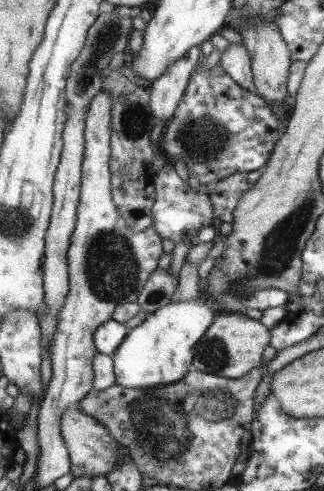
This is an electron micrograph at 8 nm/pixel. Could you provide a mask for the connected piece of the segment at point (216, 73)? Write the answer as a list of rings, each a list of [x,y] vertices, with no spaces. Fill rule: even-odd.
[[[202,60],[194,66],[184,95],[171,120],[166,122],[163,135],[162,153],[166,158],[174,165],[177,161],[182,161],[200,184],[209,186],[212,182],[228,178],[238,172],[247,174],[262,171],[269,163],[270,154],[273,154],[278,142],[278,120],[272,114],[272,108],[266,103],[265,98],[240,87],[220,64],[206,72]]]

